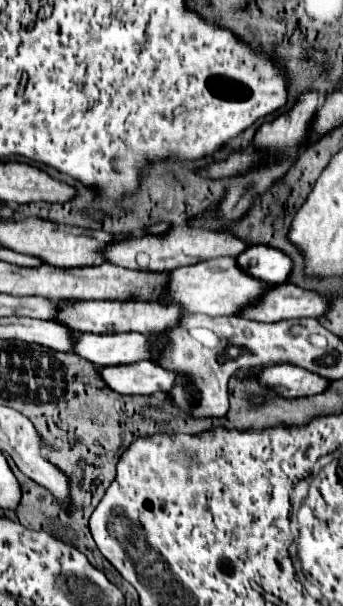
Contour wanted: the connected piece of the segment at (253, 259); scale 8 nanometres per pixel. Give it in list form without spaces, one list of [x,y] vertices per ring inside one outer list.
[[[258,246],[258,248],[246,248],[242,254],[238,254],[236,258],[236,266],[246,272],[248,276],[266,282],[266,284],[284,284],[286,276],[292,268],[292,262],[286,254],[282,254],[276,248],[266,248],[266,246]]]

